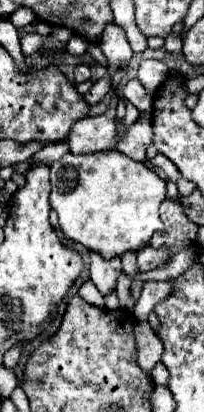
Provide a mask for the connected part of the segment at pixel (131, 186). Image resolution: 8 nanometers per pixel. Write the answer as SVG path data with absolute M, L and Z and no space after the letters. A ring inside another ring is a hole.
M96 152L96 154L64 154L50 166L50 206L58 214L58 228L62 230L64 238L86 246L90 252L98 252L102 258L112 260L120 258L126 252L138 252L150 246L154 232L164 232L162 220L158 216L158 208L166 198L166 184L164 180L144 166L144 162L136 162L122 152Z

